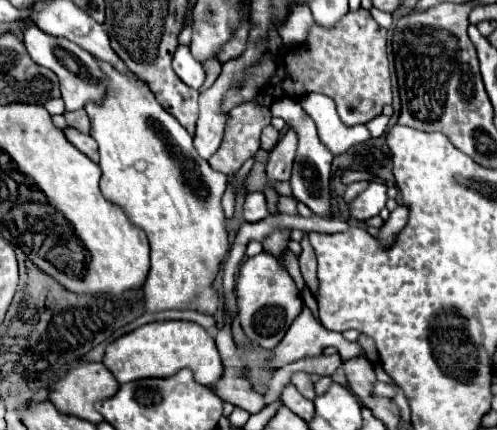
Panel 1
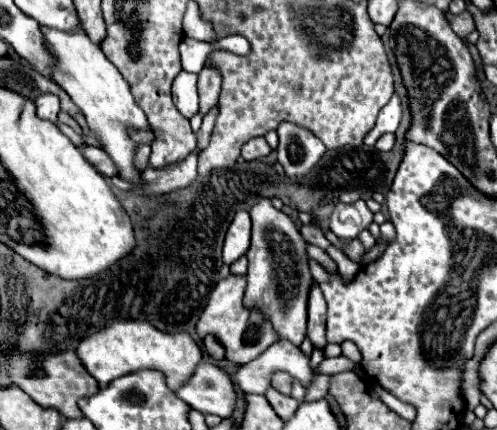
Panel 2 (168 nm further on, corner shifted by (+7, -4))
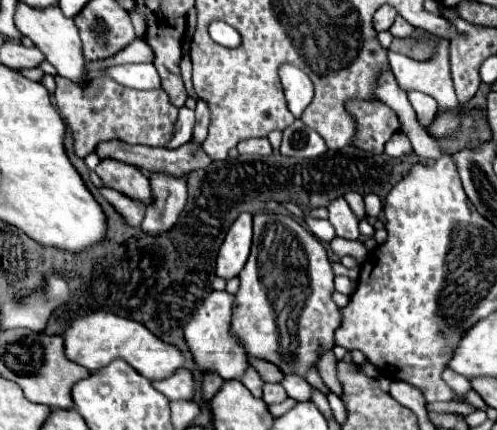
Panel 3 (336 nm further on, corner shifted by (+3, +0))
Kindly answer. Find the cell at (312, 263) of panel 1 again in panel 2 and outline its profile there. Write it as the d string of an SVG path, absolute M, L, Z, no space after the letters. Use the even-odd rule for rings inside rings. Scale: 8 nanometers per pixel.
M318 282L310 286L308 294L308 338L314 346L324 348L326 346L326 300L322 296L322 290Z

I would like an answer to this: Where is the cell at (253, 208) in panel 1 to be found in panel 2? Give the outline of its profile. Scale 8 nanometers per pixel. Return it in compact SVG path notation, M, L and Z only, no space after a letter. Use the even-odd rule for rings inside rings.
M238 210L224 240L224 262L232 264L238 260L242 254L246 254L250 246L250 214L246 210Z

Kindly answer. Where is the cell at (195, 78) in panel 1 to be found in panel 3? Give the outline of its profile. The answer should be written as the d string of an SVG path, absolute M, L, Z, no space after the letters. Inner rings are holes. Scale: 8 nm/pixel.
M180 108L180 116L178 116L178 122L174 126L174 134L172 134L172 140L166 144L168 150L172 148L180 148L182 144L190 142L192 138L192 124L194 124L194 110L190 108Z

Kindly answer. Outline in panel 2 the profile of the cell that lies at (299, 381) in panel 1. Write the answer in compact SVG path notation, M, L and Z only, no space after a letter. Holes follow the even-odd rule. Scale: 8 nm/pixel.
M276 372L276 374L272 376L272 386L274 386L278 392L290 396L290 392L292 392L292 376L290 376L288 372Z

